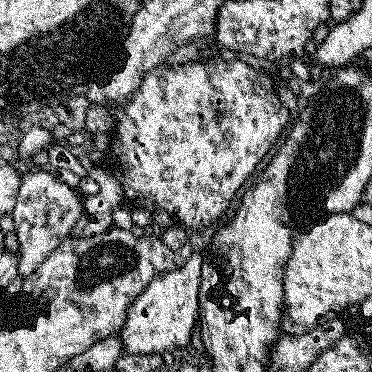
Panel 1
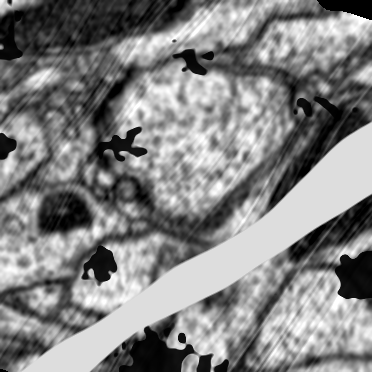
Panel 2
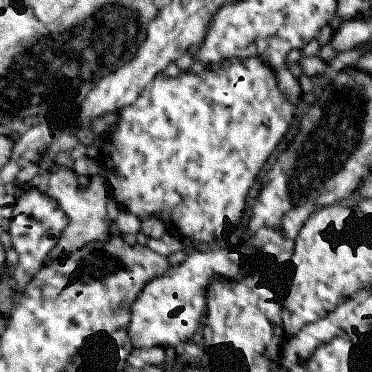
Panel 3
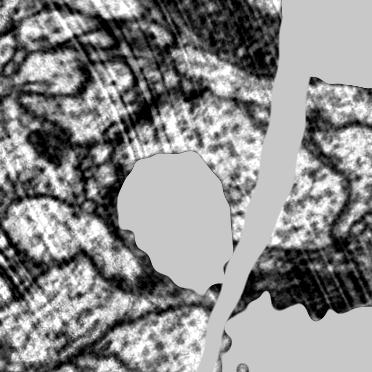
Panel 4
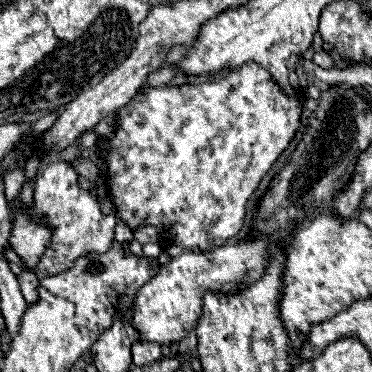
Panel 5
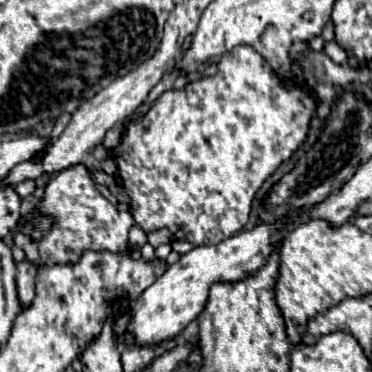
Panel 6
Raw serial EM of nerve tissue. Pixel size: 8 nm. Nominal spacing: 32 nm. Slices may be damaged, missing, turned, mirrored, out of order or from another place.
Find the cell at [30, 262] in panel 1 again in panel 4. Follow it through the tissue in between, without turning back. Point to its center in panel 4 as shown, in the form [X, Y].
[53, 73]

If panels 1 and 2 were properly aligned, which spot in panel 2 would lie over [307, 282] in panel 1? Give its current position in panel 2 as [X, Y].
[281, 325]

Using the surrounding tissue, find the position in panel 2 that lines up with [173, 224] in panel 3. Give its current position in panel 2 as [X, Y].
[146, 194]

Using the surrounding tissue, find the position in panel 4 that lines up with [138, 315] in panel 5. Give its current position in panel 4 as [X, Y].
[22, 208]

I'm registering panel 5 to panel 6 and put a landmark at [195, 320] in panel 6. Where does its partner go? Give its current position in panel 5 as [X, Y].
[194, 330]

